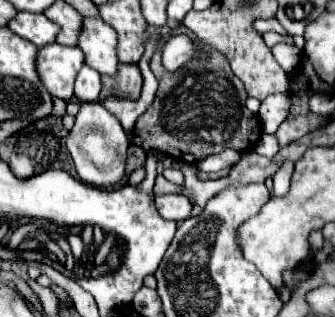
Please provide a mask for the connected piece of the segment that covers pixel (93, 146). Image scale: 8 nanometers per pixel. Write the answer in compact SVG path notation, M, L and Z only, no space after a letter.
M82 103L76 115L76 123L66 137L66 147L74 159L78 177L84 183L90 183L94 187L106 187L122 179L124 167L126 167L128 145L130 141L120 121L110 111L106 111L100 103Z

